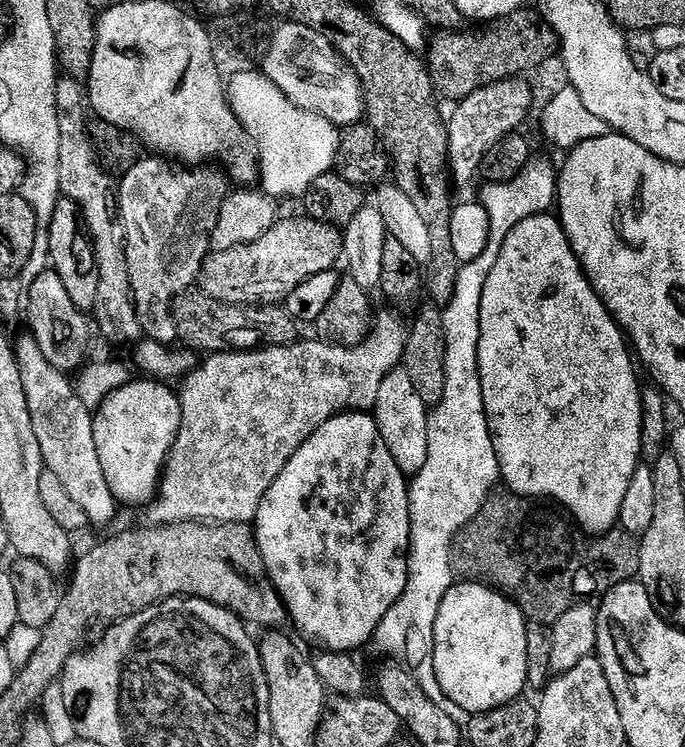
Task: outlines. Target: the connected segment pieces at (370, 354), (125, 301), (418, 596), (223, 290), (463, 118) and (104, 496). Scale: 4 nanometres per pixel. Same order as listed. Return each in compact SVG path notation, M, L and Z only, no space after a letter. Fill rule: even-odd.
M380 312L375 313L374 319L370 324L370 331L360 341L359 344L353 344L351 346L345 346L342 344L329 344L319 338L311 338L312 340L301 339L299 342L294 344L287 344L281 348L273 348L271 346L265 346L254 352L217 352L215 354L209 355L208 360L205 362L197 363L196 367L188 373L187 376L183 377L182 384L184 384L184 389L179 389L178 395L180 397L180 429L176 435L176 441L172 443L172 448L168 451L167 459L163 464L162 475L159 477L158 481L158 496L160 494L160 505L157 506L156 512L161 517L159 518L163 523L174 524L177 522L207 522L210 524L252 524L255 521L256 515L258 514L258 506L262 502L262 498L266 494L266 490L270 490L270 486L274 486L274 478L278 478L278 474L282 474L282 470L286 466L286 462L290 462L290 458L294 458L294 454L302 446L302 442L306 442L306 438L310 438L310 434L314 430L318 430L318 426L322 426L326 421L330 419L331 416L338 416L341 412L368 412L369 410L375 409L376 399L378 398L378 386L382 384L386 378L386 374L390 374L395 368L401 367L404 351L406 350L406 338L408 337L408 330L405 321L400 321L398 317L392 312Z
M61 75L56 81L56 110L58 113L58 130L60 131L60 145L58 146L58 182L61 193L67 199L73 200L80 208L82 223L87 235L92 241L92 249L96 255L96 269L98 270L98 294L94 298L94 306L91 315L96 315L94 328L101 332L112 344L135 345L141 339L140 323L136 313L136 303L132 300L132 283L130 282L130 270L126 266L124 257L124 245L121 240L122 232L118 227L118 188L113 177L109 176L100 167L100 161L96 158L96 152L92 143L88 141L88 126L86 115L80 107L85 107L86 92L81 81L75 76Z
M529 162L514 178L505 184L484 184L481 187L478 203L488 215L488 243L484 245L482 254L460 268L451 300L443 305L444 341L446 342L446 374L444 375L444 395L431 409L428 417L428 453L425 465L420 472L411 477L408 489L408 505L410 506L410 530L412 531L412 547L408 549L408 581L402 590L398 602L382 618L378 641L389 652L393 661L399 662L412 673L412 677L422 686L426 698L434 702L449 718L461 726L467 725L470 713L462 710L438 686L438 678L434 674L434 626L438 618L438 606L442 606L442 598L451 590L454 583L452 571L452 542L461 528L472 521L482 510L482 506L493 495L495 484L501 483L498 454L492 445L492 435L488 429L488 419L484 413L482 402L482 382L478 370L478 342L480 341L480 303L482 302L482 286L486 286L486 278L490 270L494 270L494 262L498 262L498 254L514 226L531 216L542 216L553 211L556 199L557 173L552 172L548 164Z
M284 218L277 219L276 223L273 224L272 228L270 230L266 230L266 234L262 234L262 238L258 238L254 242L250 242L246 246L236 246L234 250L226 250L225 252L212 252L211 255L209 255L208 259L204 261L203 266L200 268L200 278L198 281L198 288L199 291L205 292L207 296L210 298L214 298L218 302L226 302L227 304L254 304L257 306L276 306L279 305L281 302L287 301L288 296L293 292L298 286L302 286L302 282L306 282L306 278L310 278L314 274L322 274L323 272L330 272L333 271L337 266L336 263L341 263L342 260L342 253L344 250L344 242L341 236L341 233L337 231L337 229L334 229L329 226L329 224L319 224L316 220L309 220L307 218L301 218L301 220L284 220Z
M515 79L502 80L499 84L486 84L474 94L459 101L452 112L452 117L447 117L446 127L448 130L448 156L447 167L450 169L450 176L460 184L468 184L477 179L482 158L502 138L513 135L516 128L528 116L528 107L533 107L533 96L531 89L520 84Z
M24 334L20 344L18 340L14 351L22 374L22 386L26 390L30 422L34 422L34 435L42 450L45 469L58 474L70 498L74 498L74 502L86 510L93 525L104 523L111 518L118 501L110 486L106 486L106 474L102 474L102 462L98 462L98 446L94 446L93 413L76 397L76 389L69 377L42 358L36 340L30 334Z

